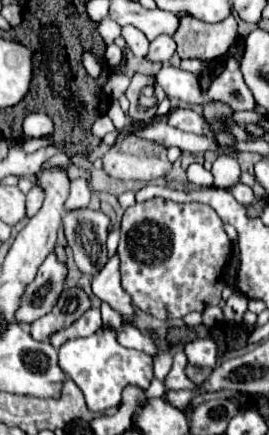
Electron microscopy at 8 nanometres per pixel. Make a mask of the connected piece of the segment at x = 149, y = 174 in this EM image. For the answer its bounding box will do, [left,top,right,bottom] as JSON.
[102,137,172,181]

